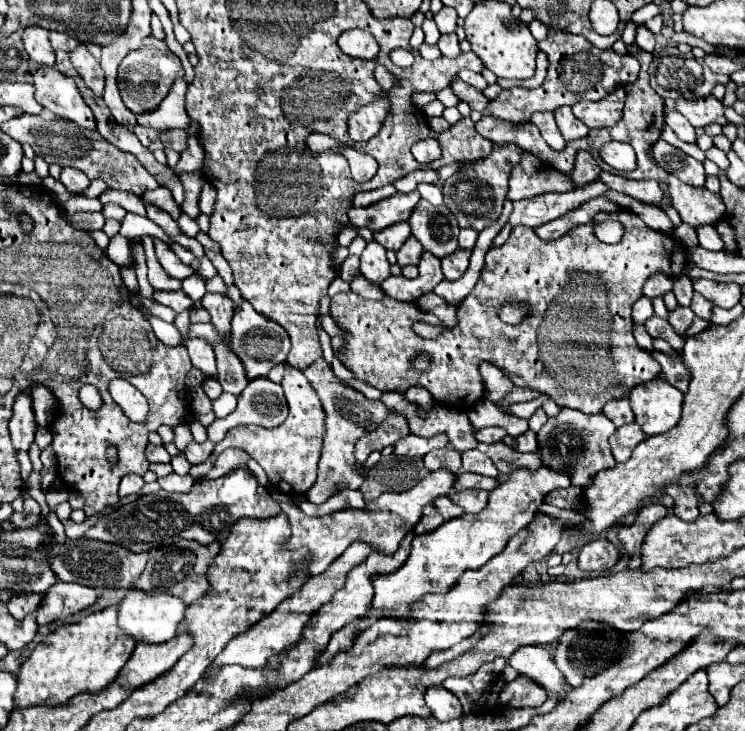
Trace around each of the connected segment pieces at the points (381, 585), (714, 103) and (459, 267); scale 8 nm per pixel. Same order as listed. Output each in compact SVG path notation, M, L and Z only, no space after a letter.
M541 466L535 474L527 470L511 472L505 482L489 494L489 502L481 512L457 516L425 536L415 536L411 542L411 554L397 572L371 576L375 590L371 610L393 612L393 620L409 624L415 602L419 602L425 594L447 594L455 588L465 570L475 570L487 564L505 548L511 536L533 520L539 504L551 490L565 488L569 484L567 476L551 472L545 466Z
M707 96L705 100L697 100L697 104L689 104L685 100L677 102L677 110L695 126L695 128L703 128L711 122L719 122L719 124L727 124L727 118L723 114L723 104L715 98L715 96Z
M455 250L453 254L441 258L445 280L459 280L469 266L469 256L471 256L471 250Z

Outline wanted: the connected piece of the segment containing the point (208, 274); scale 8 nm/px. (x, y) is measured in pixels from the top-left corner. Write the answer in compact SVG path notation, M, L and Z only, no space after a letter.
M203 256L203 258L195 258L191 266L193 266L193 270L195 270L201 278L205 278L205 280L209 280L209 278L213 278L213 276L217 274L215 268L213 268L213 264L209 262L207 256Z

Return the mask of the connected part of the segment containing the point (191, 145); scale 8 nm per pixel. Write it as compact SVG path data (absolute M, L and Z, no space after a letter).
M191 136L187 140L187 146L185 146L185 152L181 152L181 160L179 164L173 168L175 174L181 174L183 170L193 170L193 172L199 172L203 166L203 146L199 142L199 138Z

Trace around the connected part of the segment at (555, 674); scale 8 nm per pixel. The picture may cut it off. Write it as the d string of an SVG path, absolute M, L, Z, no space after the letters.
M529 644L519 648L511 654L509 666L513 666L521 676L537 682L549 694L555 694L559 700L563 700L565 694L571 690L571 686L565 682L565 676L557 668L553 654L545 646Z

